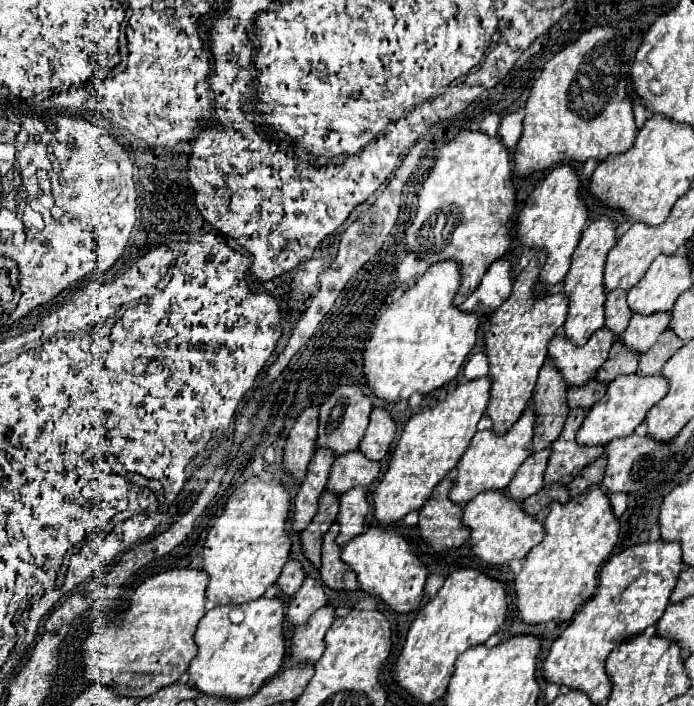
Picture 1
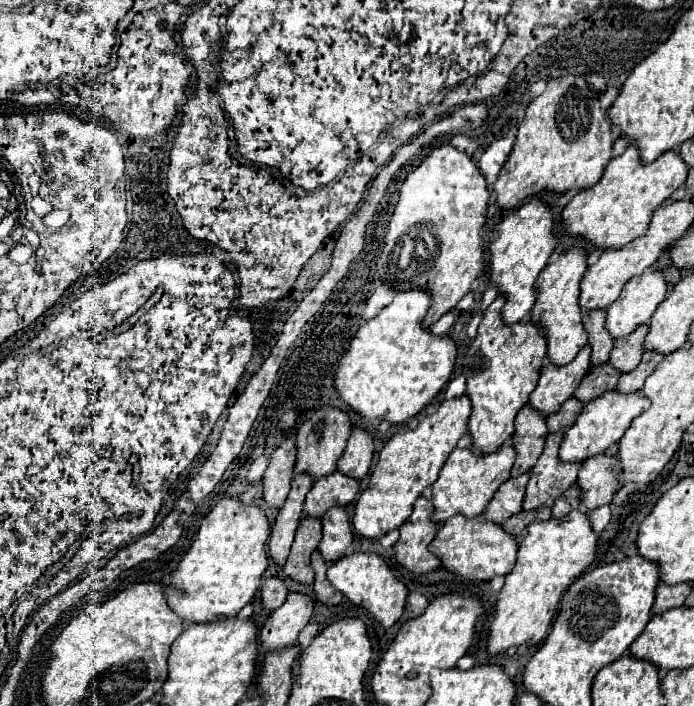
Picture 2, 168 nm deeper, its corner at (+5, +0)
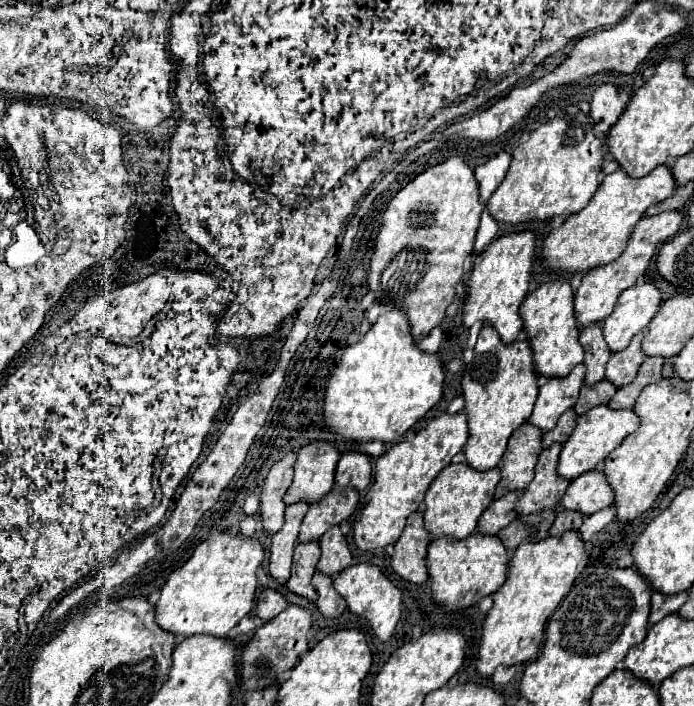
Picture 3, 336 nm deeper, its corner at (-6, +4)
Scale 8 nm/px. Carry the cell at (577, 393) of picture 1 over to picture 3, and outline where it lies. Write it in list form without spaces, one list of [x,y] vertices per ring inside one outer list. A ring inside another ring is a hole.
[[[571,409],[571,411],[565,411],[565,413],[559,417],[555,429],[543,433],[543,441],[541,441],[541,443],[543,443],[543,449],[551,447],[553,443],[565,443],[567,437],[571,435],[573,427],[575,427],[575,421],[577,421],[575,411],[573,411],[573,409]]]

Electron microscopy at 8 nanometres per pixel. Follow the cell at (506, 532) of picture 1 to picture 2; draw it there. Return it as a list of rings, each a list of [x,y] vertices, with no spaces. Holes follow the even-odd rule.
[[[456,513],[440,525],[430,549],[434,551],[434,555],[442,557],[442,567],[446,567],[448,571],[462,575],[468,581],[490,581],[494,575],[506,575],[512,571],[518,557],[518,539],[508,535],[500,525],[486,521],[484,515],[468,519]]]

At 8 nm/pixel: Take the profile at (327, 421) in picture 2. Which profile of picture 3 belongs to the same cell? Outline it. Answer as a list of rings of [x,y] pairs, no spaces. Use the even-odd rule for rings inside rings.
[[[313,441],[299,449],[295,461],[295,479],[287,489],[283,501],[287,505],[293,503],[317,503],[333,489],[335,465],[341,453],[333,443]]]

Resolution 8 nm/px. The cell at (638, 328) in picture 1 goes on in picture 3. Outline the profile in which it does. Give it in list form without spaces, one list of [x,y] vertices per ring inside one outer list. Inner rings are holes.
[[[637,333],[631,339],[627,349],[611,355],[607,369],[605,369],[605,379],[609,383],[613,383],[617,389],[635,379],[643,359],[645,359],[645,353],[641,351],[641,341],[643,341],[643,333]]]

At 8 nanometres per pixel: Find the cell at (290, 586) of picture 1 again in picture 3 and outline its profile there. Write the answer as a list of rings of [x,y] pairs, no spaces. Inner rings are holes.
[[[267,589],[259,595],[257,599],[257,607],[255,607],[255,615],[261,617],[263,621],[271,621],[273,617],[277,617],[283,609],[287,607],[287,601],[283,595],[279,595],[273,589]]]

